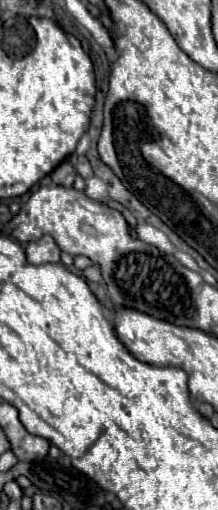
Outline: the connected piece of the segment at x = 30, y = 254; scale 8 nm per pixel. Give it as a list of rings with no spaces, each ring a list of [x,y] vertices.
[[[41,236],[39,240],[29,242],[25,248],[25,254],[27,254],[27,260],[33,264],[61,262],[61,250],[51,236]]]

